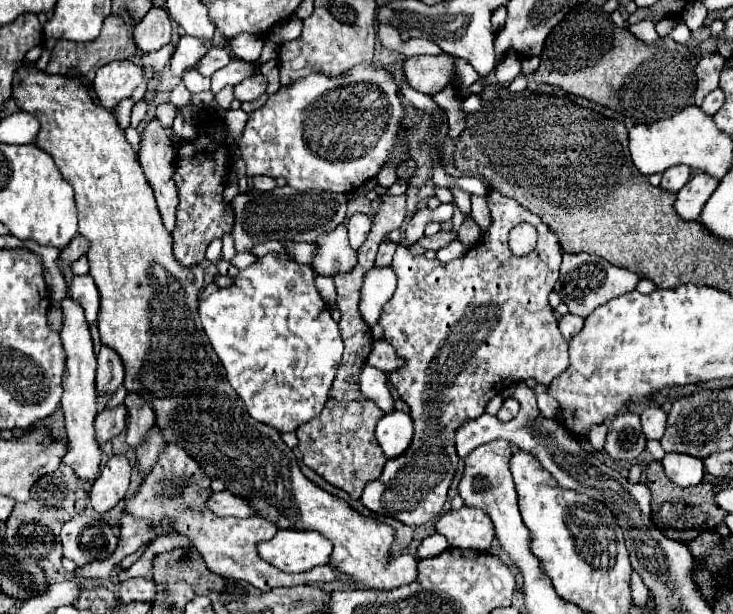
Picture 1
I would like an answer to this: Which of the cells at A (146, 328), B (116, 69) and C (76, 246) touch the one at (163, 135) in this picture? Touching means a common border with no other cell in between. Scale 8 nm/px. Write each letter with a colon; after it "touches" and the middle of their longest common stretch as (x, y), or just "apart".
A: touches (153, 195)
B: apart
C: apart

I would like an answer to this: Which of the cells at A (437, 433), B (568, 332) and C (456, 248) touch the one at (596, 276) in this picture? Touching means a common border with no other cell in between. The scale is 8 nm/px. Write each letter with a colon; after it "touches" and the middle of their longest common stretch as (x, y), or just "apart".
A: touches (559, 271)
B: touches (576, 315)
C: apart

